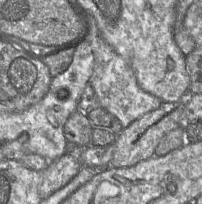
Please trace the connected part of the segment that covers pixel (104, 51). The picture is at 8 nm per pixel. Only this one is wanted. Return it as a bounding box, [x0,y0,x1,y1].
[87,20,162,128]

